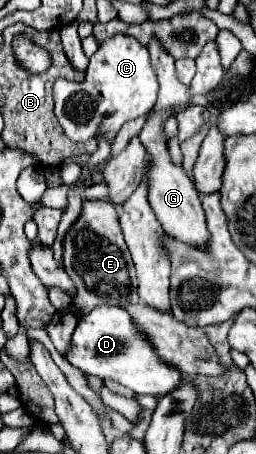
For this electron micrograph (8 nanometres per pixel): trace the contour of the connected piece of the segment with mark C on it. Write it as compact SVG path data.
M111 36L89 58L83 82L71 82L67 78L55 80L53 100L55 116L73 142L87 142L91 136L103 132L113 138L127 120L149 112L157 102L157 74L153 72L149 50L133 36Z

